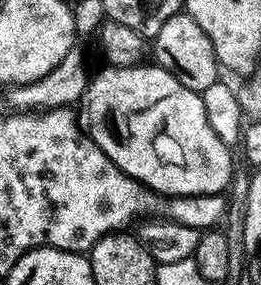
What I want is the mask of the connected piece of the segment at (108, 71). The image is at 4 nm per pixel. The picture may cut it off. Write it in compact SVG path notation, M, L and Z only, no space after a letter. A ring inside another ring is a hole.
M140 63L120 69L103 67L96 77L94 74L90 78L83 92L81 117L86 132L99 144L101 151L105 151L105 155L109 155L109 159L113 159L113 163L125 171L125 175L149 186L157 194L168 198L222 194L223 188L231 181L232 150L221 143L221 139L217 139L217 131L209 127L202 96L189 91L189 87L181 87L181 83L177 83L169 71L157 64Z

